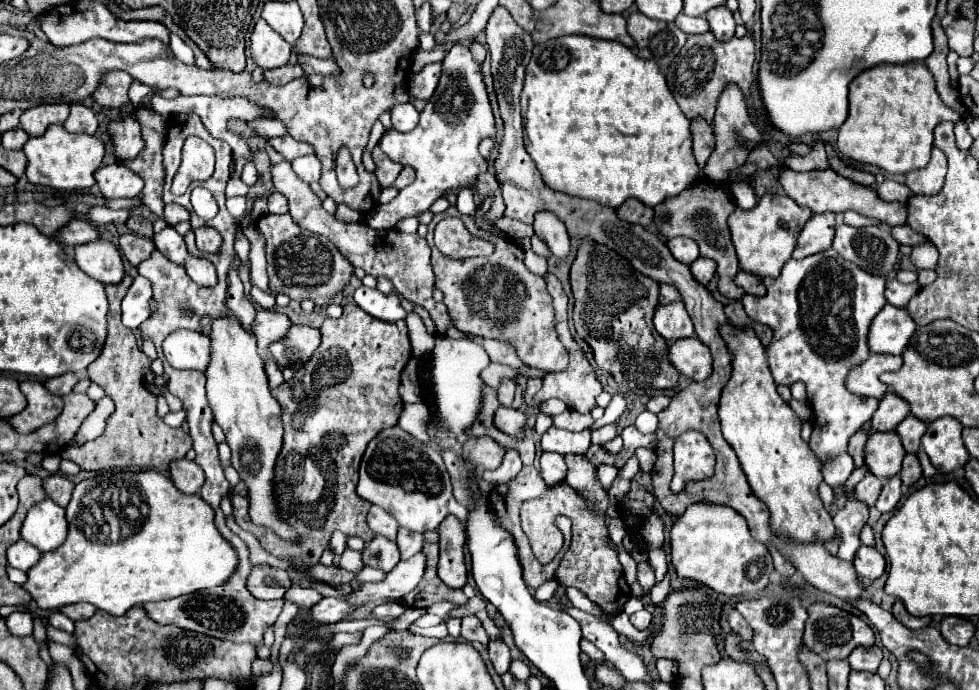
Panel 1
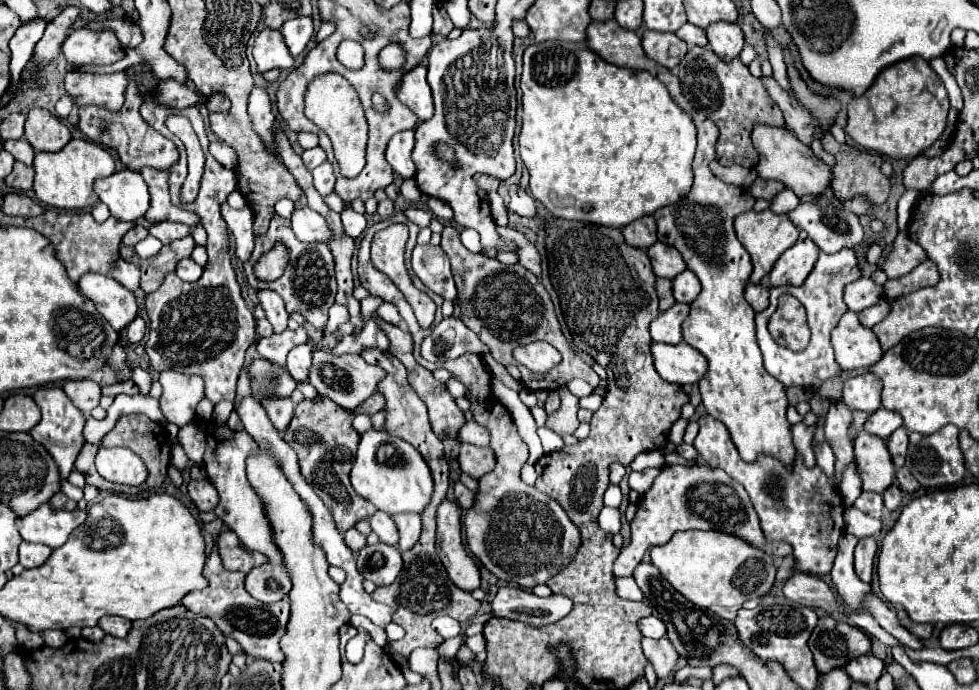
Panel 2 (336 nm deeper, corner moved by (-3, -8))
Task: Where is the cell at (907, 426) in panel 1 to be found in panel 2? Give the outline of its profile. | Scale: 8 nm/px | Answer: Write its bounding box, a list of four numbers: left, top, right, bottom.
[887,427,909,467]

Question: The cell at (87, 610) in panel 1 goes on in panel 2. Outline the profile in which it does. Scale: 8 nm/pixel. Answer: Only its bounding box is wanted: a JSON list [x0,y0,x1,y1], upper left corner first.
[99,617,131,637]

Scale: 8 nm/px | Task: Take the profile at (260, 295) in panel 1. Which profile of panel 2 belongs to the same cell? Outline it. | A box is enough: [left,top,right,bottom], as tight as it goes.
[221,203,253,261]

